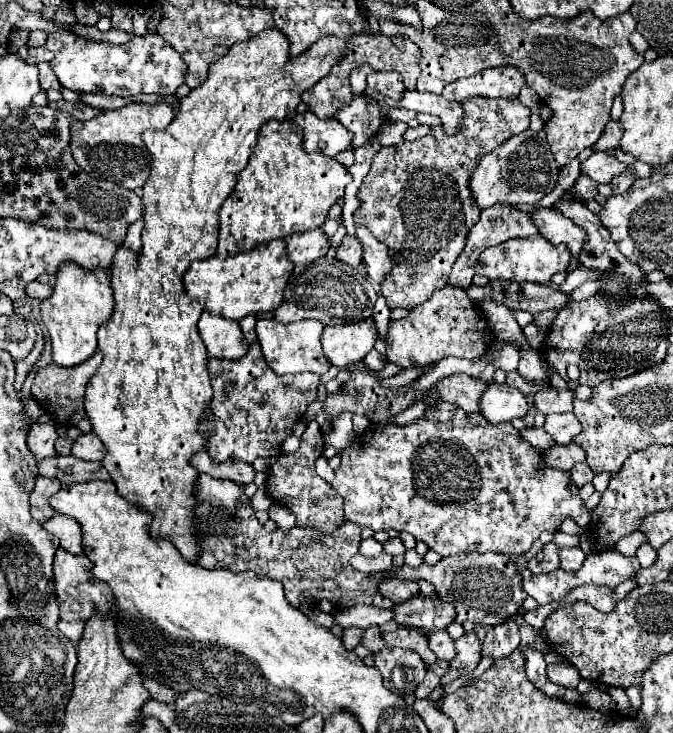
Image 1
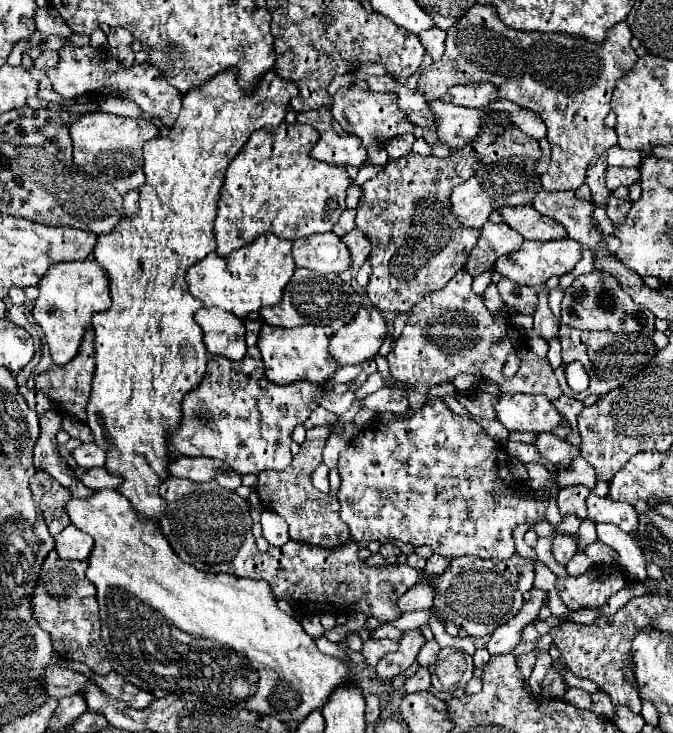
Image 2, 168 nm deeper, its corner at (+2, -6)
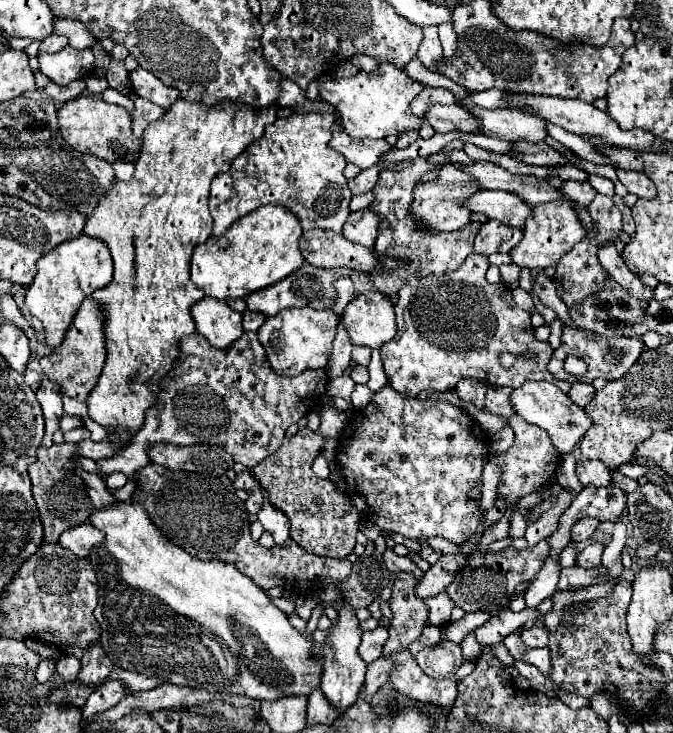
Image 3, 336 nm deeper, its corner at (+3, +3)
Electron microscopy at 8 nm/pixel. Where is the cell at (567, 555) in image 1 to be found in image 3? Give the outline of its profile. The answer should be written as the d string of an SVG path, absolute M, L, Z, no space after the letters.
M600 542L588 544L586 548L580 550L580 554L578 554L578 558L576 558L576 566L582 566L582 568L596 568L596 566L600 564L602 550L604 550L604 544L600 544Z

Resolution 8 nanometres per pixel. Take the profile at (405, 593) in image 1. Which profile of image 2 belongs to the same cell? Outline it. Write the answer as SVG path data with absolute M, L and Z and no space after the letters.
M423 581L411 587L403 597L399 597L399 609L403 613L417 609L431 609L433 599L435 599L435 587L429 581Z

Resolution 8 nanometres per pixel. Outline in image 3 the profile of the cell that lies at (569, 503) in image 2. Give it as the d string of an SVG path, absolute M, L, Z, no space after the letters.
M562 488L562 492L558 494L558 498L552 498L550 500L544 500L542 504L534 506L528 514L526 514L526 534L524 538L528 540L528 548L530 546L536 546L540 540L548 538L556 526L558 526L558 520L560 516L564 514L564 510L570 506L570 502L574 500L574 492L568 490L568 488Z

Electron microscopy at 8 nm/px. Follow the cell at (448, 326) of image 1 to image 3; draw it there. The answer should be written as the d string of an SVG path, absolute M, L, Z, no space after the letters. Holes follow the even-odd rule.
M470 254L458 270L444 276L410 278L406 286L402 286L402 290L398 292L398 302L394 306L398 334L390 342L386 342L380 350L382 350L382 362L388 382L404 398L416 398L424 390L436 390L436 392L452 390L462 378L476 378L492 386L508 386L508 388L518 388L528 380L548 380L556 384L562 392L570 390L568 382L550 378L546 366L552 356L552 348L548 342L538 342L534 338L530 314L514 304L510 290L502 282L500 286L490 286L486 282L484 276L488 266L490 264L486 256ZM500 352L512 352L516 356L512 368L504 370L498 364ZM526 352L532 352L532 358L526 358Z

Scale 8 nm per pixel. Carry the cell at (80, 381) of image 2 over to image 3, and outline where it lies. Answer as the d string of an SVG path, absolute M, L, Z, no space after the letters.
M86 298L74 316L70 330L66 332L66 338L62 346L54 348L50 356L40 360L40 366L50 382L56 382L64 394L70 398L76 398L80 402L86 402L88 394L98 382L98 376L102 372L106 360L106 346L104 346L104 328L102 328L102 312L94 304L92 298Z

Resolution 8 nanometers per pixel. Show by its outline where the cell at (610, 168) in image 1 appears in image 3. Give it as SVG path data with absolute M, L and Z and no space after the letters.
M616 170L618 180L626 186L628 192L640 196L640 198L654 198L656 186L644 172L634 172L634 170Z

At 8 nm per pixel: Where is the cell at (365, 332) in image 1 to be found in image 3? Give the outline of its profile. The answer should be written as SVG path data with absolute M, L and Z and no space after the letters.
M364 292L356 296L342 312L342 324L348 338L356 346L380 348L396 336L394 306L380 292Z

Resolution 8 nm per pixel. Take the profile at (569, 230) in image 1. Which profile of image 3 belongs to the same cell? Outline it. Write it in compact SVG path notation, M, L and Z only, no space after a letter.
M480 190L466 200L466 206L470 206L472 212L480 212L488 218L500 220L502 224L516 228L522 228L524 222L532 216L530 206L526 206L526 202L518 198L518 194L500 190Z

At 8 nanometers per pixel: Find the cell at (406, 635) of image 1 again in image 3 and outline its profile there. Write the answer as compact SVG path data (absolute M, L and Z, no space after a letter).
M378 626L376 630L364 632L364 634L362 634L362 644L360 644L360 648L358 648L362 660L364 660L366 664L370 664L370 662L374 662L376 658L380 658L380 656L382 656L382 646L384 646L386 640L388 640L388 630L386 630L384 626Z

